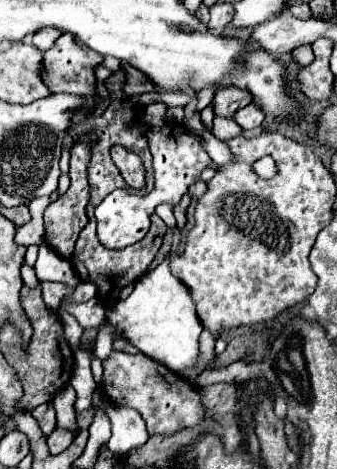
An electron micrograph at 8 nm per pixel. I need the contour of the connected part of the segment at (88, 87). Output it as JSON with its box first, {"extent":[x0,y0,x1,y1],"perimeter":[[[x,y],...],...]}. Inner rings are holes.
{"extent":[41,32,103,96],"perimeter":[[[63,32],[61,38],[55,42],[53,48],[49,48],[47,52],[43,52],[43,72],[41,78],[47,84],[47,88],[57,94],[57,92],[69,92],[69,94],[77,94],[77,96],[87,96],[87,94],[95,94],[97,82],[95,82],[95,72],[93,68],[99,66],[103,60],[101,54],[89,50],[89,48],[79,48],[73,42],[73,36],[69,32]]]}

